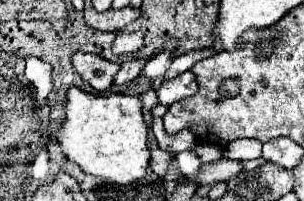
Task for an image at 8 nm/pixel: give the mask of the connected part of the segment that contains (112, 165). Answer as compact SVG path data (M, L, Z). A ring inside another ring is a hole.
M82 89L68 91L66 119L58 133L62 153L78 163L86 173L110 179L118 185L134 185L146 177L150 167L148 125L142 117L140 97L114 93L86 93Z

